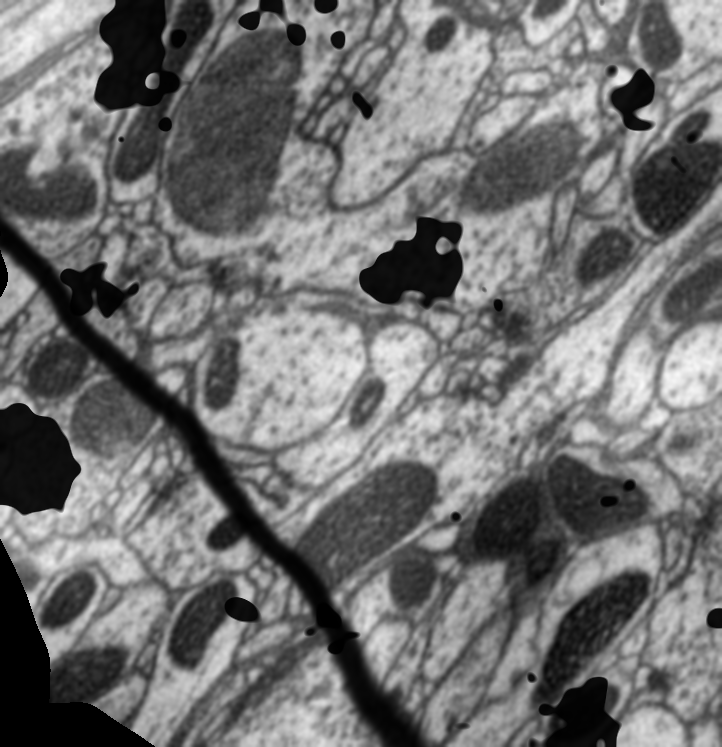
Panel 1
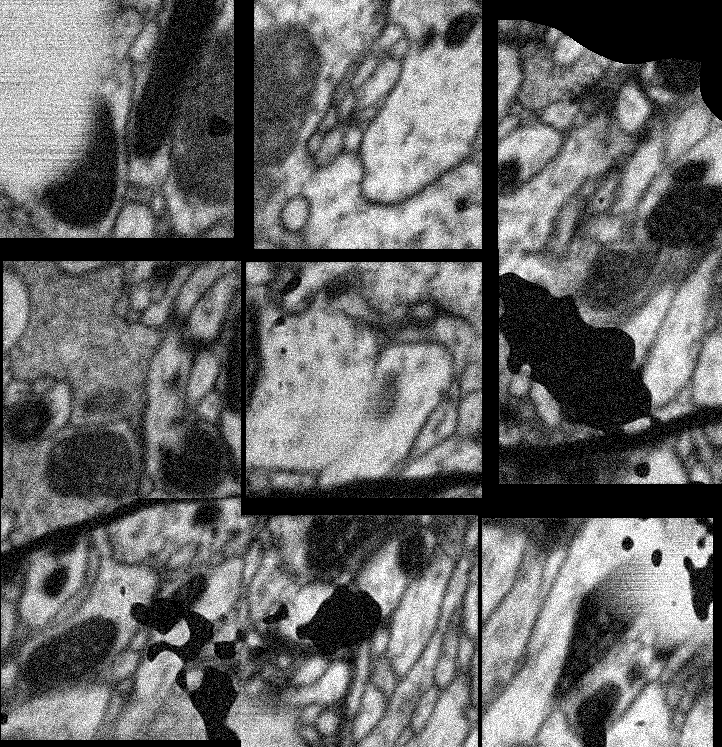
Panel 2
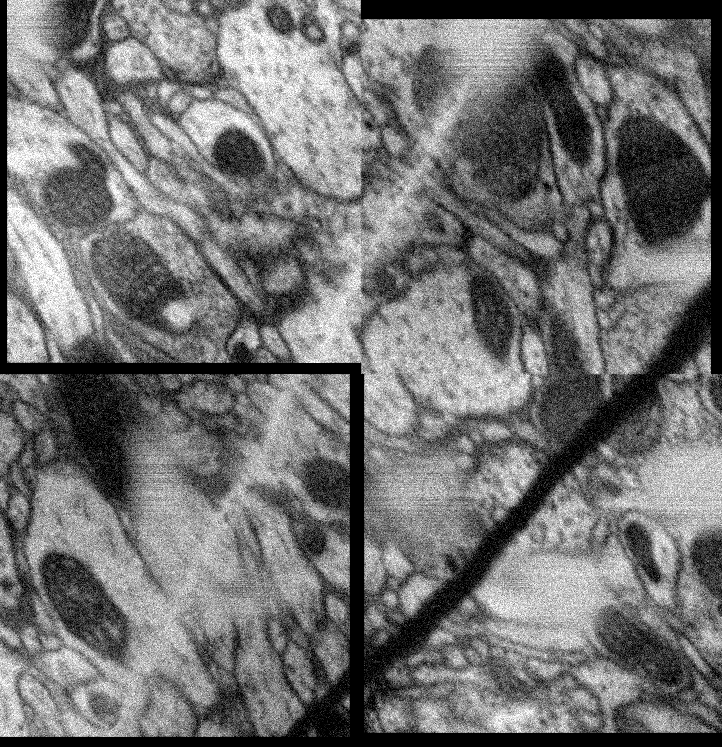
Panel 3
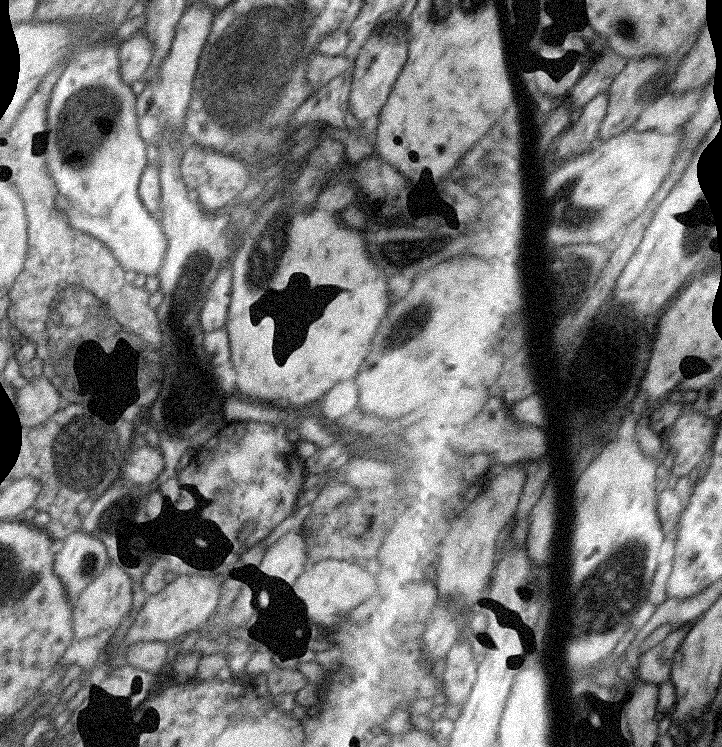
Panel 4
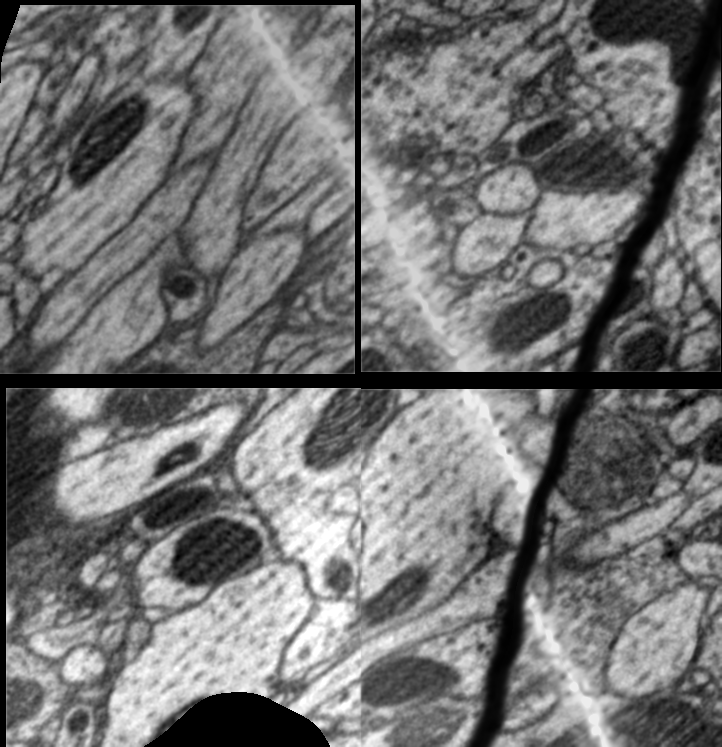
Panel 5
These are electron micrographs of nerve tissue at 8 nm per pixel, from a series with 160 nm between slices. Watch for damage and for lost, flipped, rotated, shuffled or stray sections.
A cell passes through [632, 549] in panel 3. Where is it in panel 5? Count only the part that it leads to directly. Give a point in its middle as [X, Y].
[670, 276]

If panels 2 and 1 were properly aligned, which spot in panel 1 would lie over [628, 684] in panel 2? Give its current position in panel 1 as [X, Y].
[618, 694]

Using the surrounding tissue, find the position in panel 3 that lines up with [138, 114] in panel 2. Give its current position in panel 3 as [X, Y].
[586, 141]

